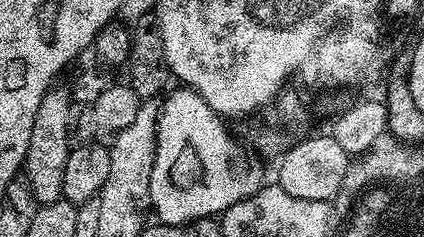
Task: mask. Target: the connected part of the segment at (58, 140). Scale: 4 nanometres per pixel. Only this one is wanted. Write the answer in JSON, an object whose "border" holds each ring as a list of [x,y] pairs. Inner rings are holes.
{"border":[[[54,88],[42,99],[37,115],[34,116],[33,131],[24,161],[23,173],[32,200],[39,205],[49,205],[62,198],[64,165],[71,150],[69,143],[69,119],[73,102],[68,90]]]}

